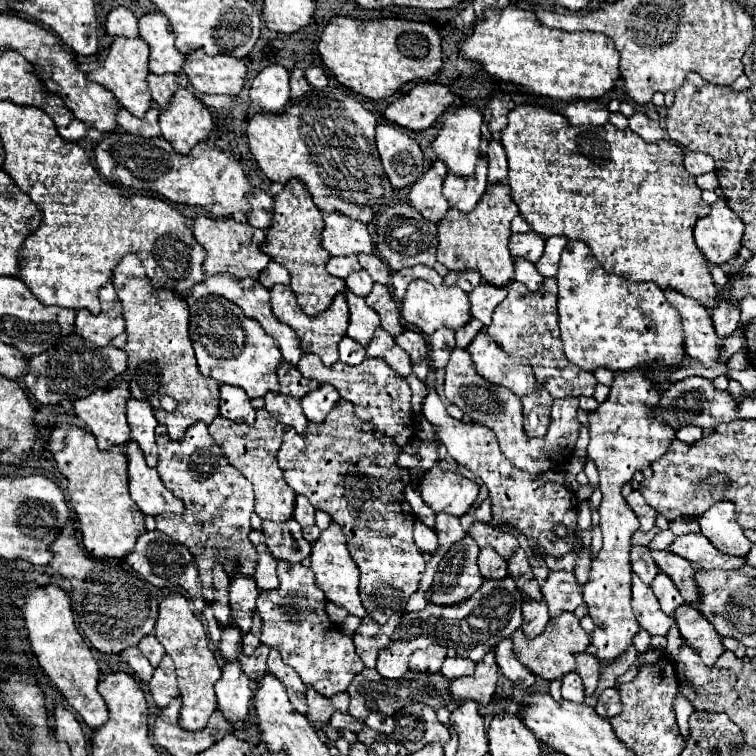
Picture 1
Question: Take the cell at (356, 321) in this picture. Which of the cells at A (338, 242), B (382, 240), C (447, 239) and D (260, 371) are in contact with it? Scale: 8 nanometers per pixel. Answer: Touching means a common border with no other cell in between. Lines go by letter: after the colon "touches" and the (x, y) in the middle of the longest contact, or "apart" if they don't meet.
A: apart
B: apart
C: apart
D: apart

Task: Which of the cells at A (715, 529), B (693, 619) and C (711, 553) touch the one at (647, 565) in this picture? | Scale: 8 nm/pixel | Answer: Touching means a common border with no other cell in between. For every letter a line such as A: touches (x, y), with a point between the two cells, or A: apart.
A: apart
B: apart
C: apart

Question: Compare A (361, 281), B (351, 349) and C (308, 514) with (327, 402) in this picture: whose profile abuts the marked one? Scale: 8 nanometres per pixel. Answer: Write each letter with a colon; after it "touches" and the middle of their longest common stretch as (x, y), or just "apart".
A: apart
B: apart
C: apart

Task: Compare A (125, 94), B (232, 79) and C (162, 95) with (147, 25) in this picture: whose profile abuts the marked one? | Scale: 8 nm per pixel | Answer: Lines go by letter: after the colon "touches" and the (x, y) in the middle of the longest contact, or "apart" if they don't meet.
A: touches (149, 52)
B: touches (183, 63)
C: touches (165, 73)

